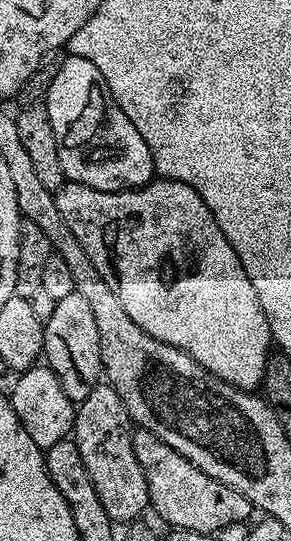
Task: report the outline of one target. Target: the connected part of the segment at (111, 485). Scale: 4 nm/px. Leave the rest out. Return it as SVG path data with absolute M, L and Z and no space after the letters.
M99 384L88 392L83 402L77 403L74 411L74 428L72 437L80 448L80 460L84 460L84 468L88 472L88 480L92 480L92 488L96 488L96 496L100 496L100 504L104 504L104 512L108 512L111 523L126 522L133 524L147 513L150 497L148 484L144 480L144 472L140 472L140 463L136 461L136 452L132 452L132 419L124 408L124 400L108 384Z

